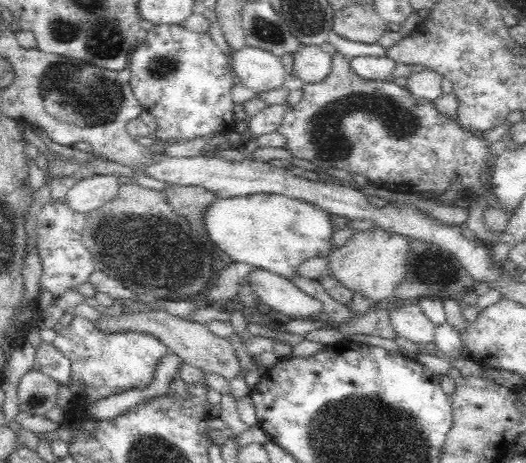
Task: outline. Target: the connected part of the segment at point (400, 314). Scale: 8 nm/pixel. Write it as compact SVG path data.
M416 303L390 306L389 318L399 337L414 343L430 343L434 339L434 327Z

